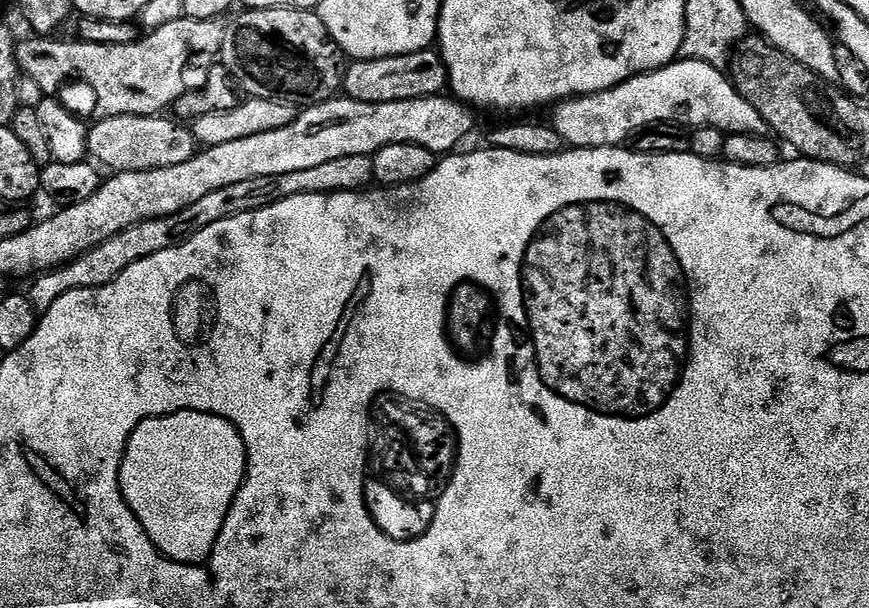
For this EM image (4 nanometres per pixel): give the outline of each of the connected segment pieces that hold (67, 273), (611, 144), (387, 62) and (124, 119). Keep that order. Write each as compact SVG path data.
M148 220L137 225L130 231L122 233L121 236L116 236L113 240L108 240L105 244L93 248L80 259L41 275L35 281L37 284L33 286L31 295L33 297L35 297L34 295L41 296L44 302L51 302L75 288L101 288L102 285L110 283L111 280L117 280L131 264L147 256L153 256L155 252L161 252L164 248L173 247L174 240L172 240L172 232L167 228L168 226L162 220Z
M677 59L675 62L630 78L605 92L578 96L557 103L551 109L550 123L573 148L615 148L633 132L651 124L675 124L685 129L717 128L725 134L753 135L754 113L750 102L723 71L704 61Z
M436 50L394 58L352 60L344 69L342 81L343 95L358 102L406 102L414 98L439 96L448 87L448 68Z
M108 114L103 118L105 120L98 121L88 133L87 151L91 159L99 162L105 169L112 168L108 170L116 172L153 172L166 166L182 166L182 162L190 162L190 158L198 155L198 141L191 127L184 125L183 128L182 125L167 120L169 118L167 115Z

